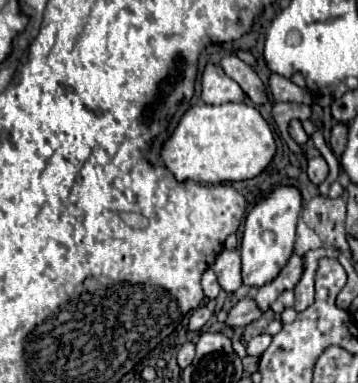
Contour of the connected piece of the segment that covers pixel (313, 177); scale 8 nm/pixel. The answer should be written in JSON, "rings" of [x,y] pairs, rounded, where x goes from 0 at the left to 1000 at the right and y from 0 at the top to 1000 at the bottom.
{"rings":[[[880,407],[863,418],[858,460],[880,486],[897,486],[908,475],[908,465],[919,460],[919,439],[913,439],[913,423],[902,418],[902,407]]]}

